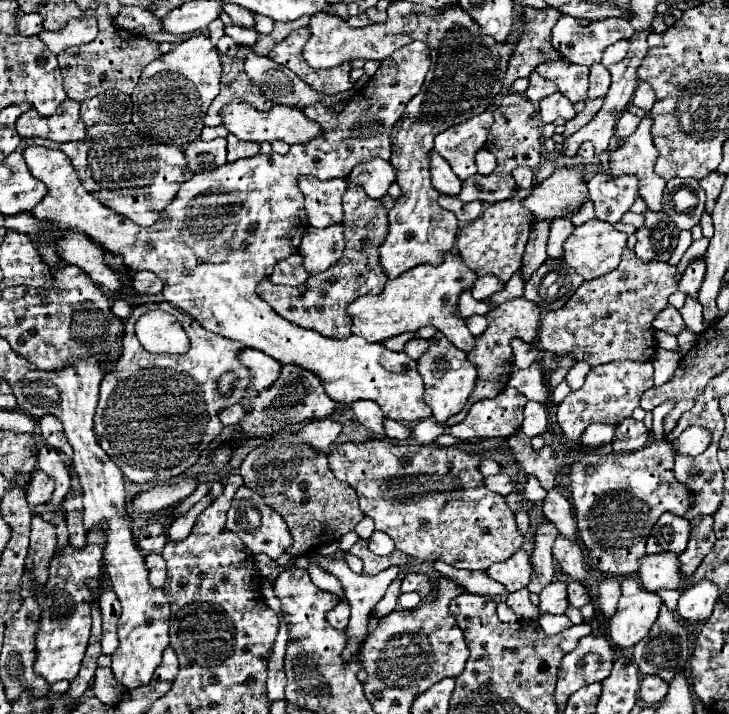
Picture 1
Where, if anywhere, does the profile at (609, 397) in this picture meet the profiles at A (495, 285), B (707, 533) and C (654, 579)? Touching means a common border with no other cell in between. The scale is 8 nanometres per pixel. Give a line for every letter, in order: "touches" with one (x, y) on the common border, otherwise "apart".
A: apart
B: apart
C: apart

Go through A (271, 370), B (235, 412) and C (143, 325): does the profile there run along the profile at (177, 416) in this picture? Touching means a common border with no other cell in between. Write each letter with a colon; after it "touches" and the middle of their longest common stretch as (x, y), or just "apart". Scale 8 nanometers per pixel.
A: touches (243, 364)
B: touches (222, 409)
C: touches (179, 323)

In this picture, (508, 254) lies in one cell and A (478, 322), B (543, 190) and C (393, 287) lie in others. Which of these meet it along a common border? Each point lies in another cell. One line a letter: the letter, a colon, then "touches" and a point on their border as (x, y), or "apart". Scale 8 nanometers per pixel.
A: apart
B: touches (526, 207)
C: touches (467, 265)

